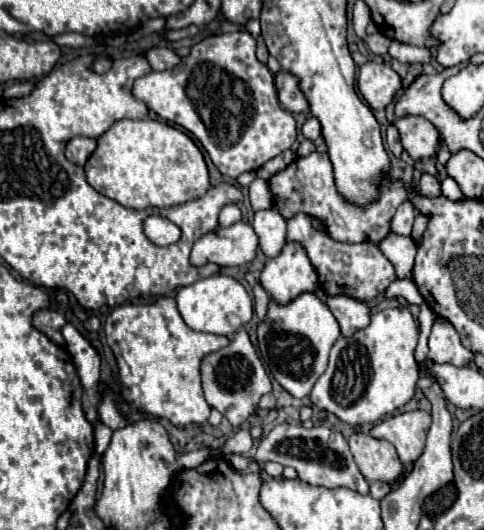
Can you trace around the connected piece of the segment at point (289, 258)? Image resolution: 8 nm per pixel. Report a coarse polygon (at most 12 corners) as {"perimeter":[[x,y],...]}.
{"perimeter":[[287,241],[259,283],[279,305],[319,287],[305,249]]}

